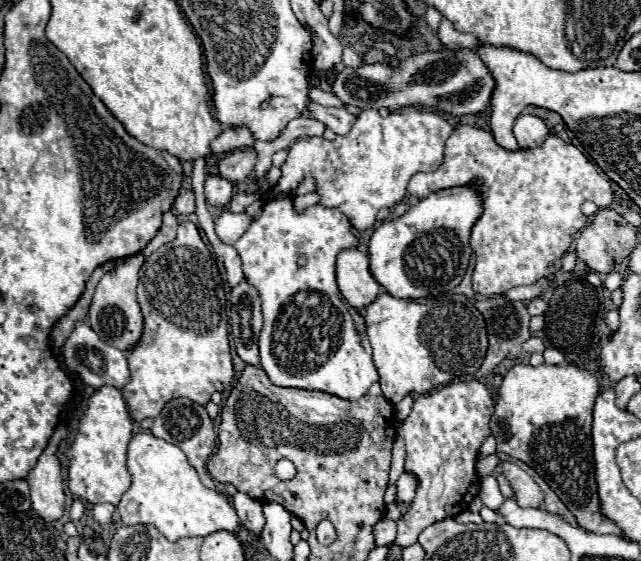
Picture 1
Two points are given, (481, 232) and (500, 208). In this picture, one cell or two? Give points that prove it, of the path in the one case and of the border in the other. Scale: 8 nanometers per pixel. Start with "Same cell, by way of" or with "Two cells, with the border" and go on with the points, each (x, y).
Same cell, by way of (496, 221)

